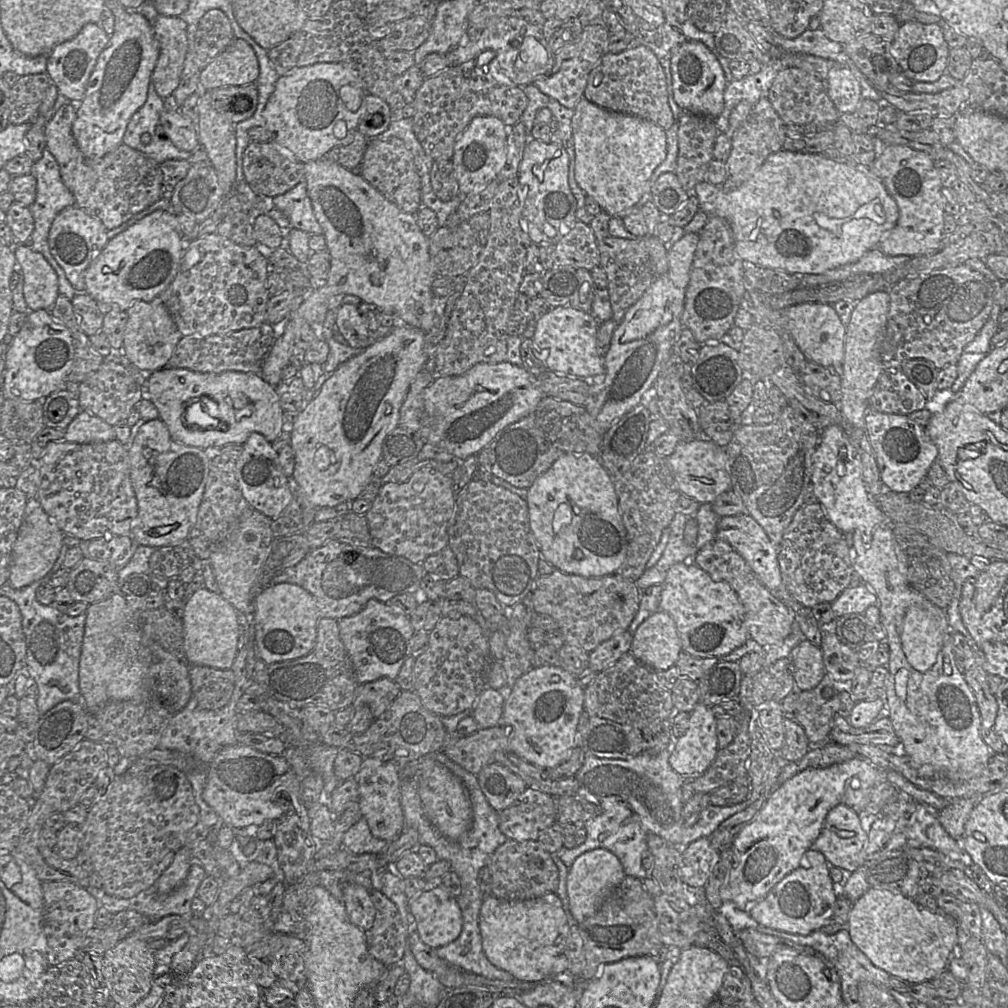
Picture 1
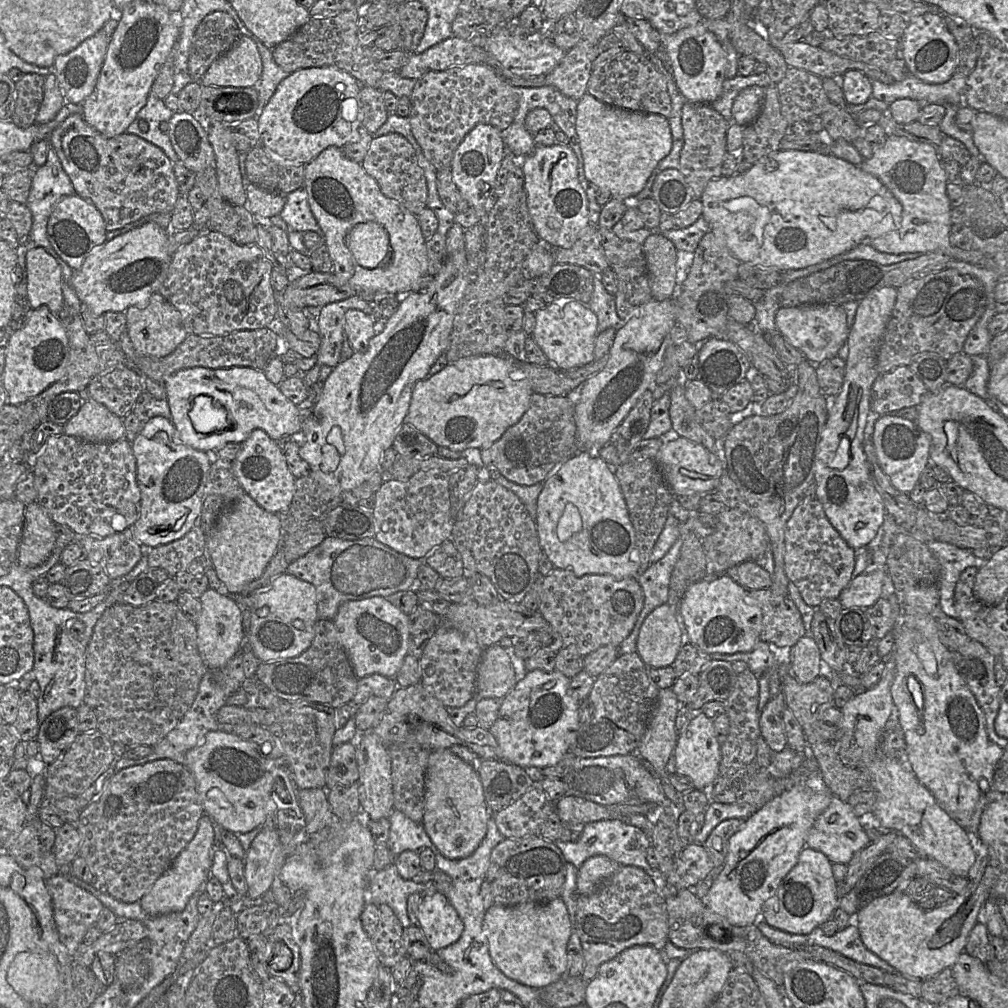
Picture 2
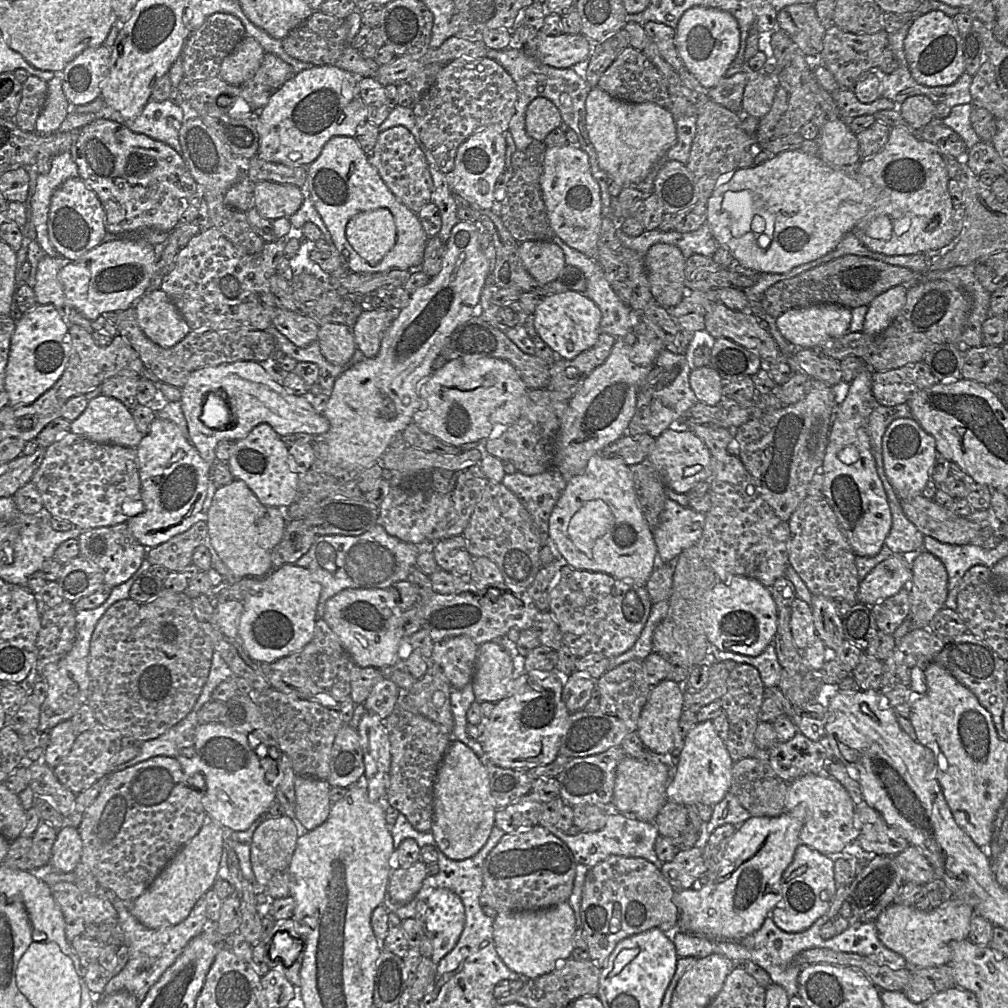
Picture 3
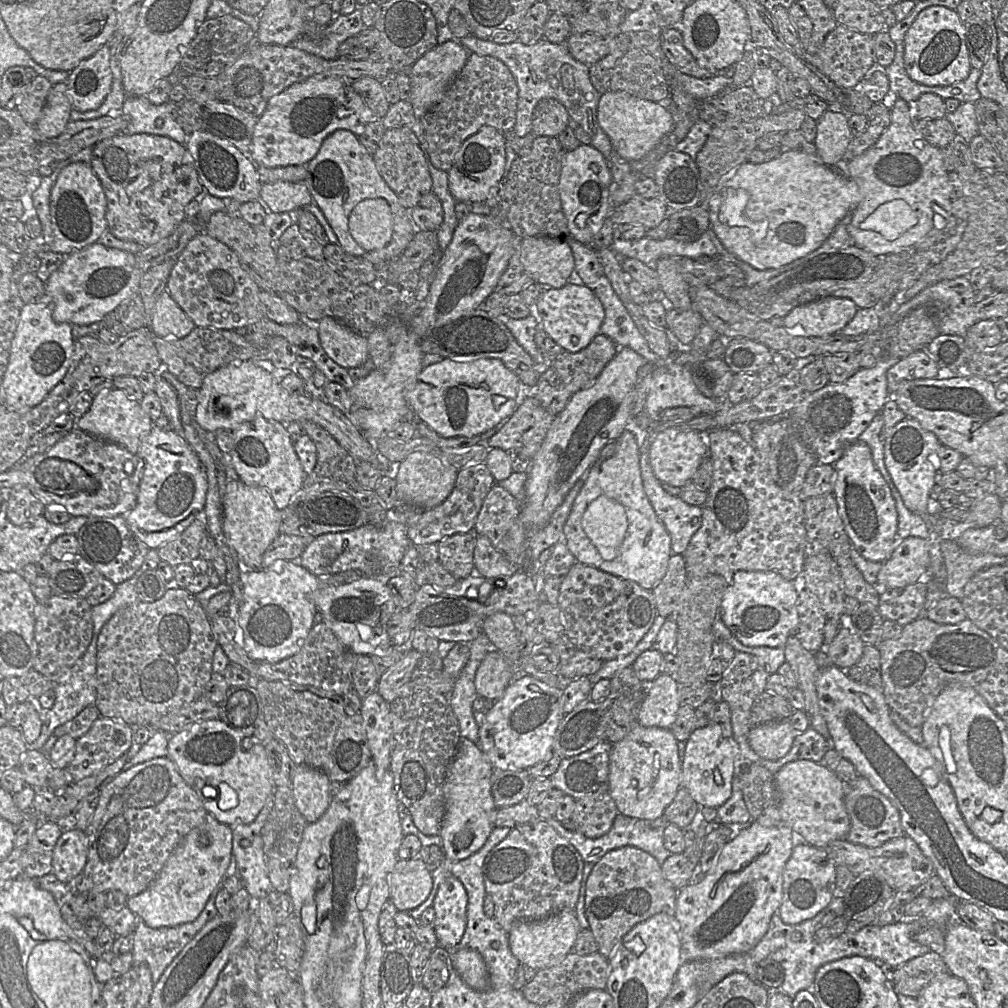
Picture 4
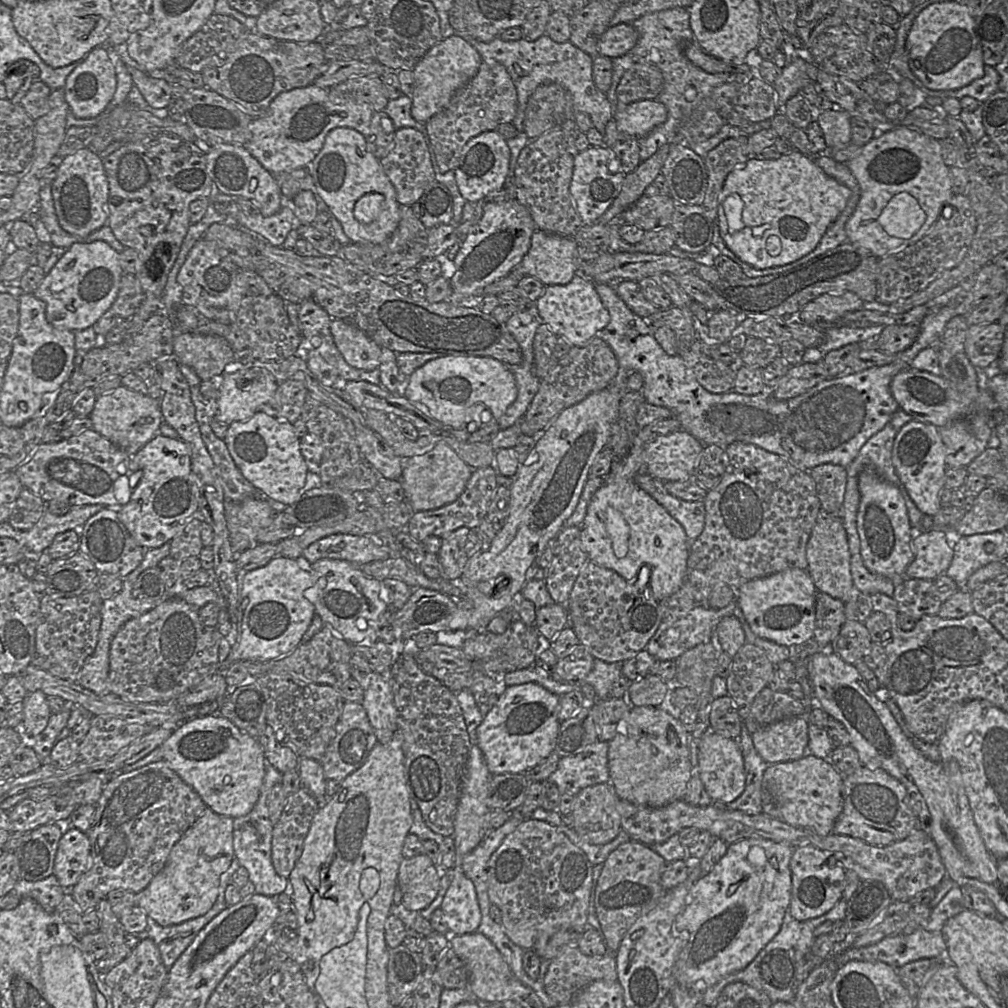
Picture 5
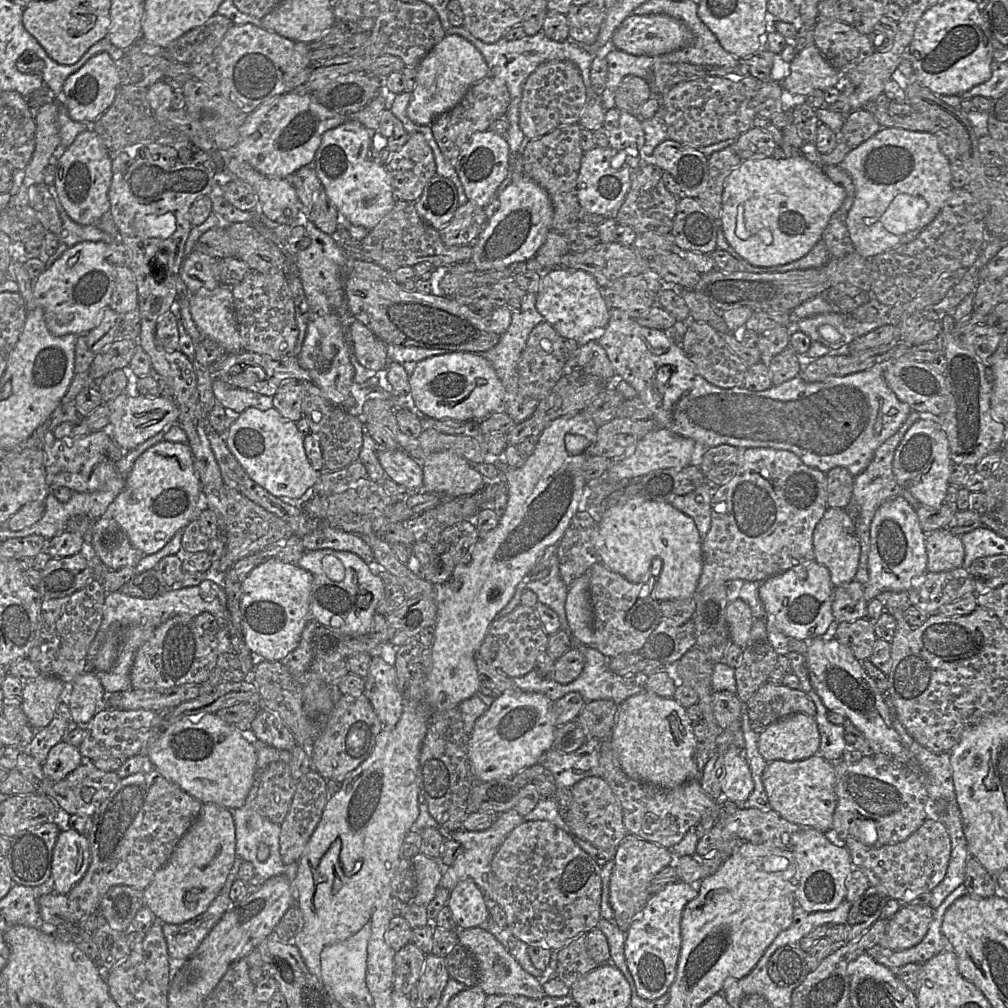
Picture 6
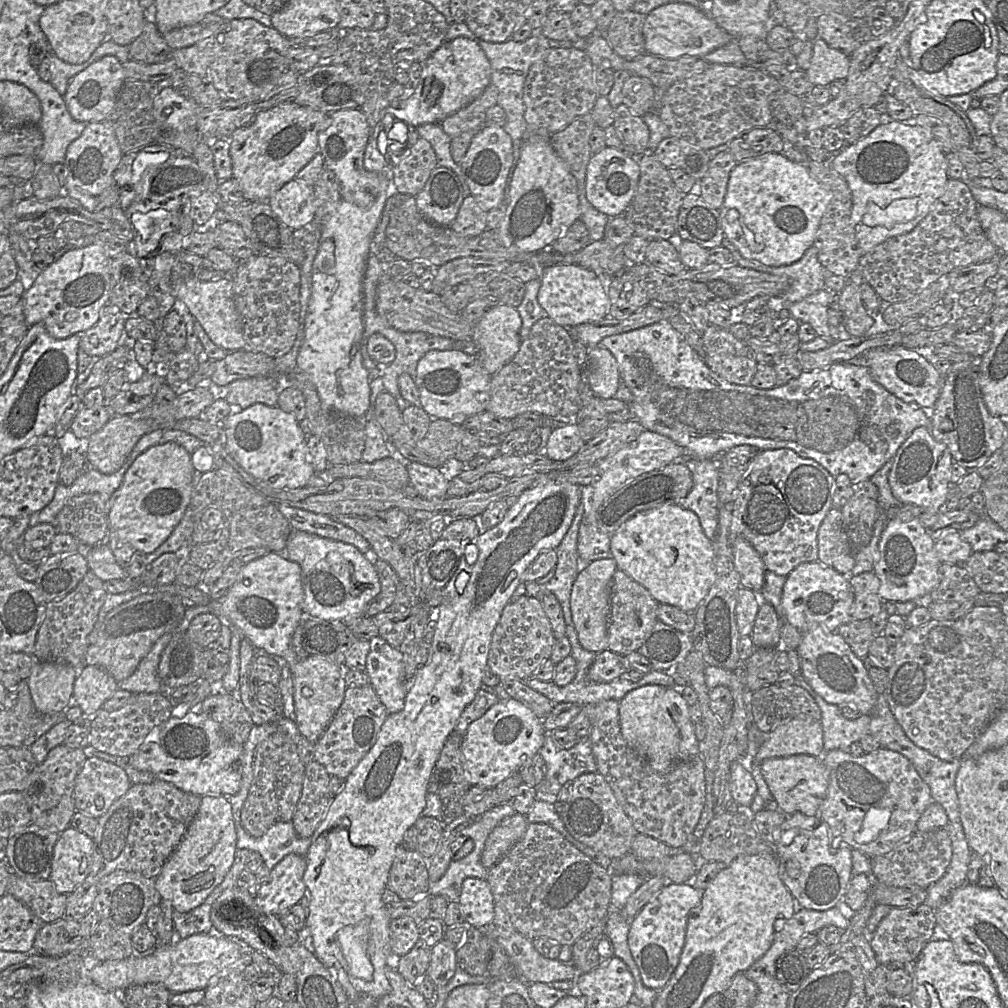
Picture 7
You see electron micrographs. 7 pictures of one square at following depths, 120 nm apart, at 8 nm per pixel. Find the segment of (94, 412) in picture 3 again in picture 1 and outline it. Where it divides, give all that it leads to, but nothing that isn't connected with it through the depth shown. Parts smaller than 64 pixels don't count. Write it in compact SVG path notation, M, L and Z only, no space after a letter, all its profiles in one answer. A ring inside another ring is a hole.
M80 411L64 431L64 440L86 444L115 440L113 426L86 411Z

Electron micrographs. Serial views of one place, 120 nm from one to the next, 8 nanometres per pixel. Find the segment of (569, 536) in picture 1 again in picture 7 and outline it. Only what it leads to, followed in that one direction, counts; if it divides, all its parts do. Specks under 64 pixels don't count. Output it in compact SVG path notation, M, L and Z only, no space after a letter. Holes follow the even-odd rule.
M679 504L661 505L636 513L611 535L610 549L617 569L645 587L658 602L694 613L715 580L715 549L705 535L698 516Z

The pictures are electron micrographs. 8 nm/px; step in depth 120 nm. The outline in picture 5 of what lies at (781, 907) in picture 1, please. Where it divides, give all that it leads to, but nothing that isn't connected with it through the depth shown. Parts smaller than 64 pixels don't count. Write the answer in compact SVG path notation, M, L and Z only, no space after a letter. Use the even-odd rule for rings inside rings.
M811 845L795 848L790 859L790 870L792 888L788 912L796 920L805 921L819 917L842 898L846 870L834 853Z

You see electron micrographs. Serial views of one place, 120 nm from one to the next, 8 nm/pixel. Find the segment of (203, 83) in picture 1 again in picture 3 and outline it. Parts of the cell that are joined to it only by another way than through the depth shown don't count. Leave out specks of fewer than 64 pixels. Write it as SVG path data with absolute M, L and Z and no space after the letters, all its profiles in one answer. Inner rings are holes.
M245 36L220 65L218 76L232 85L241 85L259 69L265 51L252 36Z

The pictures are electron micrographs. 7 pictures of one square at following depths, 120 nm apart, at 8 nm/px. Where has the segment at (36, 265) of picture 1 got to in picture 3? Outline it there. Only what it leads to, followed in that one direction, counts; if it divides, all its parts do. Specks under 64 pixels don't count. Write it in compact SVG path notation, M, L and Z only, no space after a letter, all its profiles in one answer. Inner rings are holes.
M43 257L37 267L34 292L39 305L52 304L58 310L65 309L65 292L59 279L60 258Z

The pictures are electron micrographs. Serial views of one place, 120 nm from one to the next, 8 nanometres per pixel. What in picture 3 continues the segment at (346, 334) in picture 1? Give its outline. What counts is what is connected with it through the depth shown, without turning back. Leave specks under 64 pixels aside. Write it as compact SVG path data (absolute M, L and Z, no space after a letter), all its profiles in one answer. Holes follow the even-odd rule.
M399 309L385 311L363 310L352 328L357 348L366 358L375 357L380 349L383 334L400 313Z

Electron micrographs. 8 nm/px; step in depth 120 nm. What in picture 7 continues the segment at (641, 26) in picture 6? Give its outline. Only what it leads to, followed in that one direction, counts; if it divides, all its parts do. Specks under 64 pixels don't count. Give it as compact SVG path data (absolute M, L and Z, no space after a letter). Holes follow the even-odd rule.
M669 3L651 11L646 15L643 35L646 53L667 59L703 57L733 40L706 12L686 3Z

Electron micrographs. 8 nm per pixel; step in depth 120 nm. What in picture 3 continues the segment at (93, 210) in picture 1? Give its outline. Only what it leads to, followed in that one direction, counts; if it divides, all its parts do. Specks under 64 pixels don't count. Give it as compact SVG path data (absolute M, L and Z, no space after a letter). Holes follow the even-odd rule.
M98 118L83 126L78 129L77 138L69 152L78 166L79 177L99 197L106 212L106 228L111 233L141 227L171 232L180 223L180 215L189 200L201 193L201 188L190 174L182 154L162 141L131 131L121 121Z

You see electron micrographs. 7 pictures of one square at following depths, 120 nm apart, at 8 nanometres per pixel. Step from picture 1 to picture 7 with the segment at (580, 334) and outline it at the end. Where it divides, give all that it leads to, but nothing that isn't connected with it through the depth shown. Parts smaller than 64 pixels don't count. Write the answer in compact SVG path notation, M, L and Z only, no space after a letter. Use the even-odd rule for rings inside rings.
M558 264L540 270L538 303L558 325L571 329L583 323L600 321L608 316L610 300L607 285L593 271L574 264Z

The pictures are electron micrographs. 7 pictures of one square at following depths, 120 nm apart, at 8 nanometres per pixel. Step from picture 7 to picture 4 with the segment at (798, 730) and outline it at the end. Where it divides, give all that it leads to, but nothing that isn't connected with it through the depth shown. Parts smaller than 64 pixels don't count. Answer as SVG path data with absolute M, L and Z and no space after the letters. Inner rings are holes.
M787 720L768 722L753 727L748 733L748 743L753 751L761 758L766 760L779 760L784 757L791 749L795 737L803 732L797 732Z

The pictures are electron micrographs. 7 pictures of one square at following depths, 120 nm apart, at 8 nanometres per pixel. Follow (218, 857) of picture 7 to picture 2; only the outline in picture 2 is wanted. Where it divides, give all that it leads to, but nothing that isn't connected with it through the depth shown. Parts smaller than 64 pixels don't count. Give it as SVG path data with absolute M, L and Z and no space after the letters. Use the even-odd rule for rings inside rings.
M204 814L199 820L197 831L192 840L179 853L167 870L154 882L151 889L139 900L142 909L152 916L182 911L190 897L211 877L210 868L214 849L215 832L213 821L207 814Z

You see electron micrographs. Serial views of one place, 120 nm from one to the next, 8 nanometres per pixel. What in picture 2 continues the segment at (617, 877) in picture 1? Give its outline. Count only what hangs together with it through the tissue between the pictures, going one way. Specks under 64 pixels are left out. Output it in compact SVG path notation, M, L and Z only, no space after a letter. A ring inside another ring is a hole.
M604 855L588 858L579 868L577 873L577 890L580 895L592 893L597 886L609 878L617 869L616 862Z

